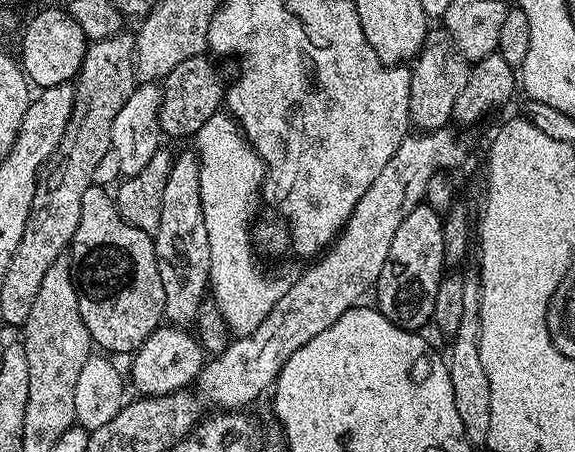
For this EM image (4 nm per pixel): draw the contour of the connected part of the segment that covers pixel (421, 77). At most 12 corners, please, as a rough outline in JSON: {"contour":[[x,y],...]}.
{"contour":[[431,29],[410,66],[415,131],[451,125],[471,63]]}

